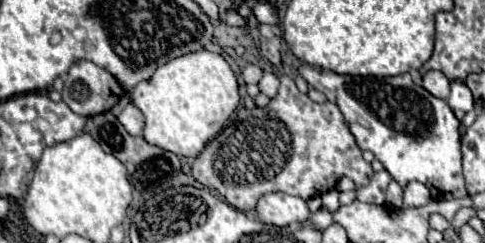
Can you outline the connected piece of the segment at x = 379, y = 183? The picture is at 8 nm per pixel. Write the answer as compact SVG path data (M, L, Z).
M386 169L374 173L374 177L370 179L368 185L358 187L358 201L384 205L384 195L386 195L386 189L388 189L390 181L392 181L392 177L390 177L390 173Z

